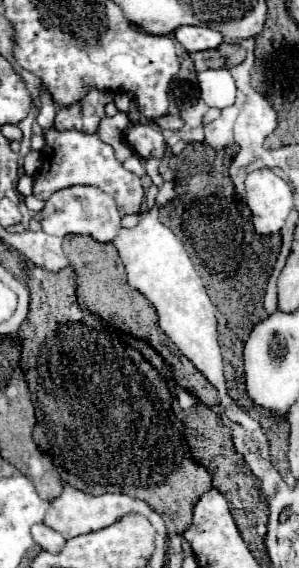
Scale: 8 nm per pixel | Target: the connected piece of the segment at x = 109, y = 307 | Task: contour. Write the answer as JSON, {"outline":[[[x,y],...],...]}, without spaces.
{"outline":[[[66,235],[64,237],[64,253],[70,259],[70,265],[76,271],[76,297],[82,311],[90,311],[100,315],[104,321],[114,323],[120,331],[130,333],[148,345],[152,345],[162,359],[172,367],[174,379],[180,387],[196,395],[204,405],[216,407],[220,403],[218,391],[206,381],[206,377],[178,351],[178,347],[166,337],[166,333],[158,327],[158,315],[154,305],[136,289],[126,283],[126,271],[118,257],[118,251],[112,243],[100,243],[86,235]]]}

